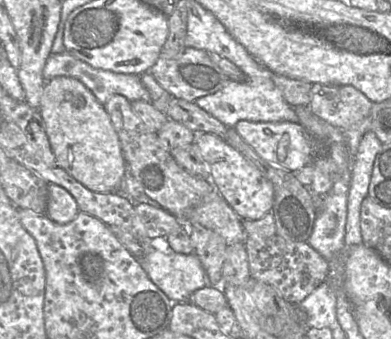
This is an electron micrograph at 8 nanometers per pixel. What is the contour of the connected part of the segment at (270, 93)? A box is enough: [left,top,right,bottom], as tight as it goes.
[194,74,312,127]

